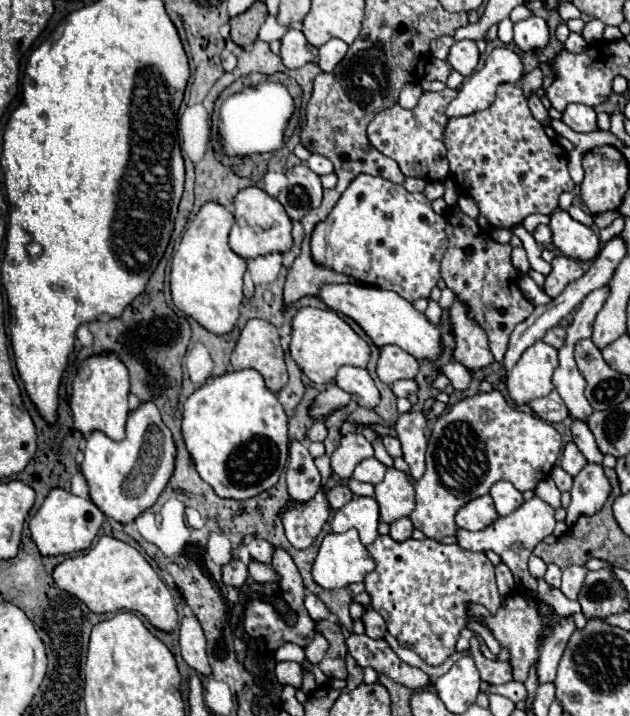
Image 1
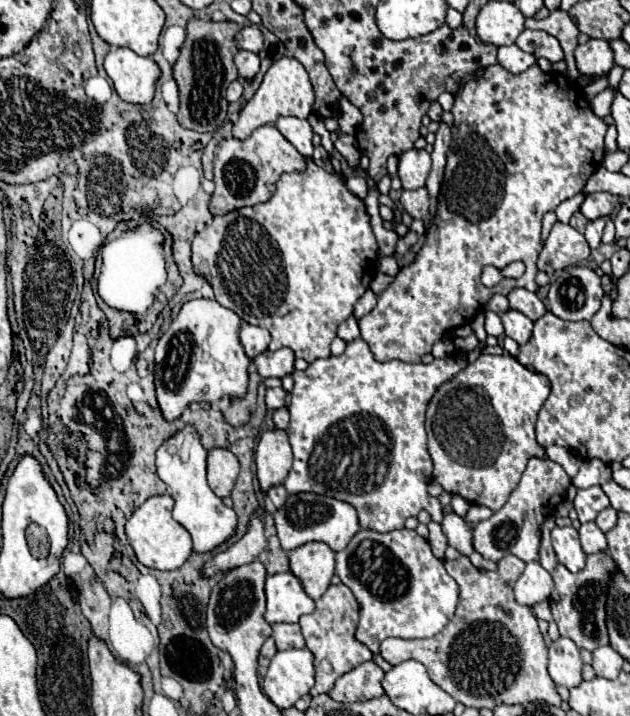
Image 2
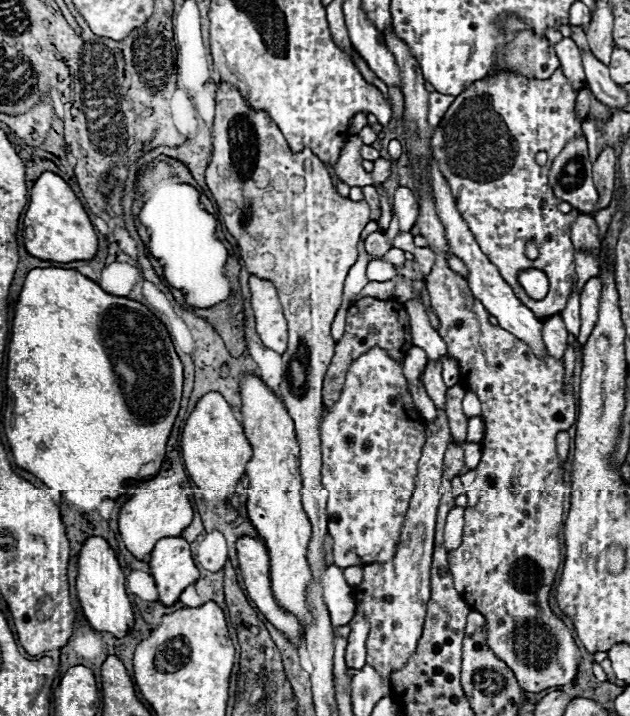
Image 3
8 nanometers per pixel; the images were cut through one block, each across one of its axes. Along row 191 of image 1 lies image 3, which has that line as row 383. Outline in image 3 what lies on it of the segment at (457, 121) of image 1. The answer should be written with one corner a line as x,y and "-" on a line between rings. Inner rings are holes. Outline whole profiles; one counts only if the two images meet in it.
384,30
384,40
392,54
396,56
396,62
400,66
402,74
402,94
404,94
404,120
402,128
406,134
406,146
412,160
414,170
414,184
420,194
420,214
416,218
416,226
420,228
420,234
428,240
428,248
436,252
436,264
432,272
426,278
426,288
430,296
430,306
436,318
440,320
438,334
446,344
446,354
454,358
460,366
460,384
466,390
472,390
478,400
482,402
482,420
484,420
484,438
480,442
482,446
482,458
476,468
476,480
474,486
478,488
478,504
464,514
464,532
462,532
462,544
448,552
450,572
454,578
456,590
462,594
462,598
472,606
472,610
478,610
488,626
488,644
502,658
514,672
516,680
526,692
542,692
546,688
574,684
578,664
580,664
580,650
574,644
574,638
570,630
564,626
564,622
554,616
554,612
548,606
548,596
552,590
554,576
560,566
560,532
562,532
562,514
564,514
564,484
562,484
562,462
556,454
556,434
562,430
568,430
576,420
576,398
572,390
572,380
566,380
566,366
564,362
556,360
554,356
546,354
544,358
538,358
532,348
520,340
514,338
510,332
502,330
500,326
490,326
488,318
490,314
478,302
470,288
466,278
458,276
454,270
448,268
444,256
438,252
444,252
448,256
450,248
444,238
444,228
436,216
434,202
428,194
428,188
422,186
422,164
420,158
428,156
428,140
432,136
432,128
426,122
426,110
428,110
428,92
424,88
422,70
418,66
418,60
410,54
410,48
402,38
396,36
394,30
-
412,128
418,130
418,138
414,138

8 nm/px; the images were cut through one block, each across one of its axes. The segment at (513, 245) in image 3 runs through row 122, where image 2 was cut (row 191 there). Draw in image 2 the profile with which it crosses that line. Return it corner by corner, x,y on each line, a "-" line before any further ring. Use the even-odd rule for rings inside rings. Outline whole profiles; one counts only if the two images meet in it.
500,64
482,68
482,74
472,76
462,94
456,96
452,114
454,126
448,164
440,186
436,216
426,230
426,242
416,258
408,266
402,266
394,282
378,296
376,308
360,320
362,338
368,342
378,362
420,362
420,358
432,350
432,344
446,332
470,324
494,294
508,296
514,288
536,292
538,284
534,276
536,260
542,250
540,230
544,214
552,212
560,202
580,194
606,154
604,136
608,124
592,112
584,88
566,74
552,70
542,72
538,64
522,74
510,74
-
516,260
526,266
520,278
504,278
494,290
480,282
484,266
504,268

